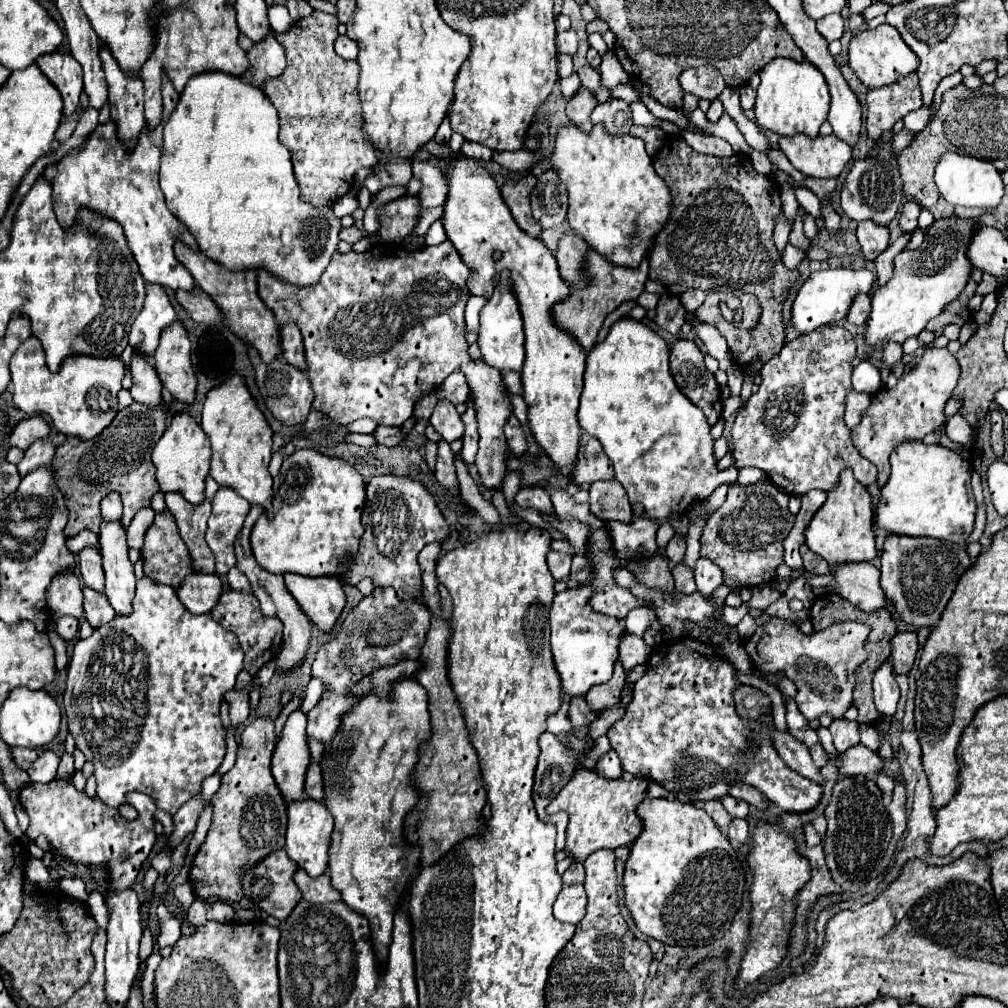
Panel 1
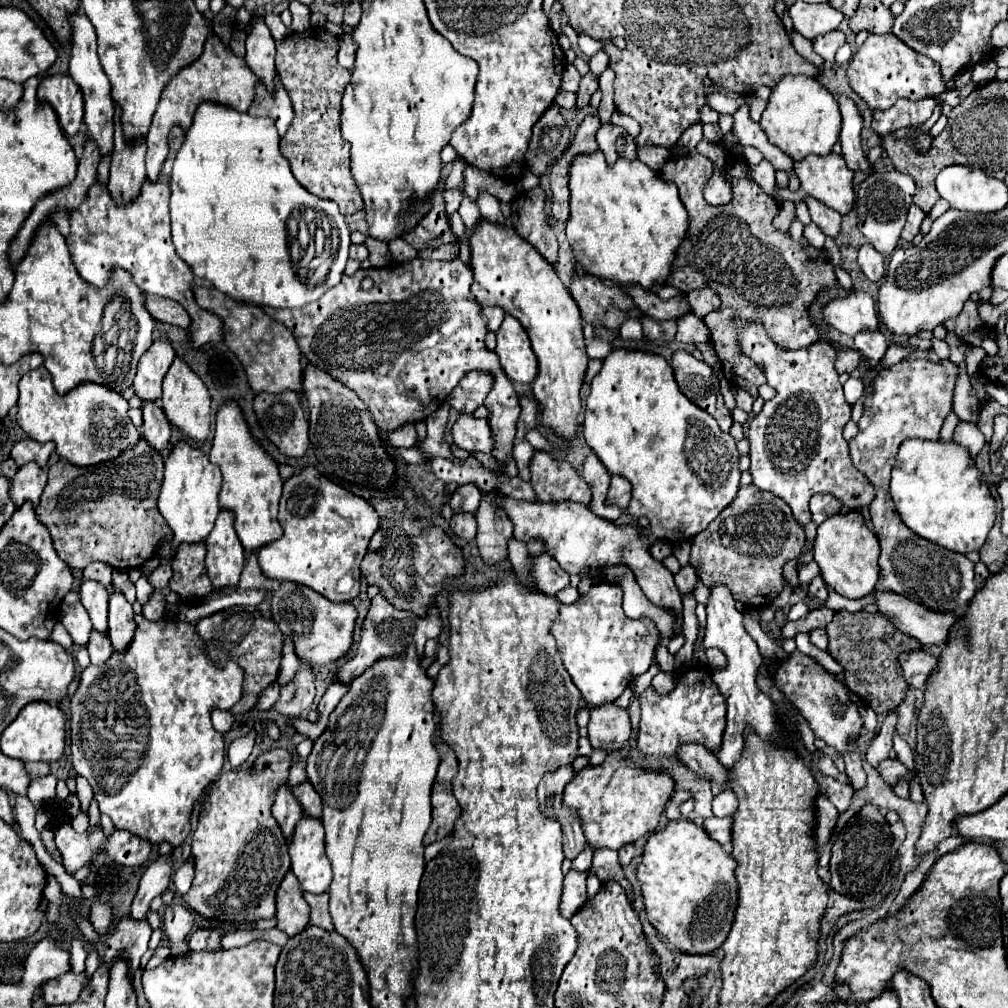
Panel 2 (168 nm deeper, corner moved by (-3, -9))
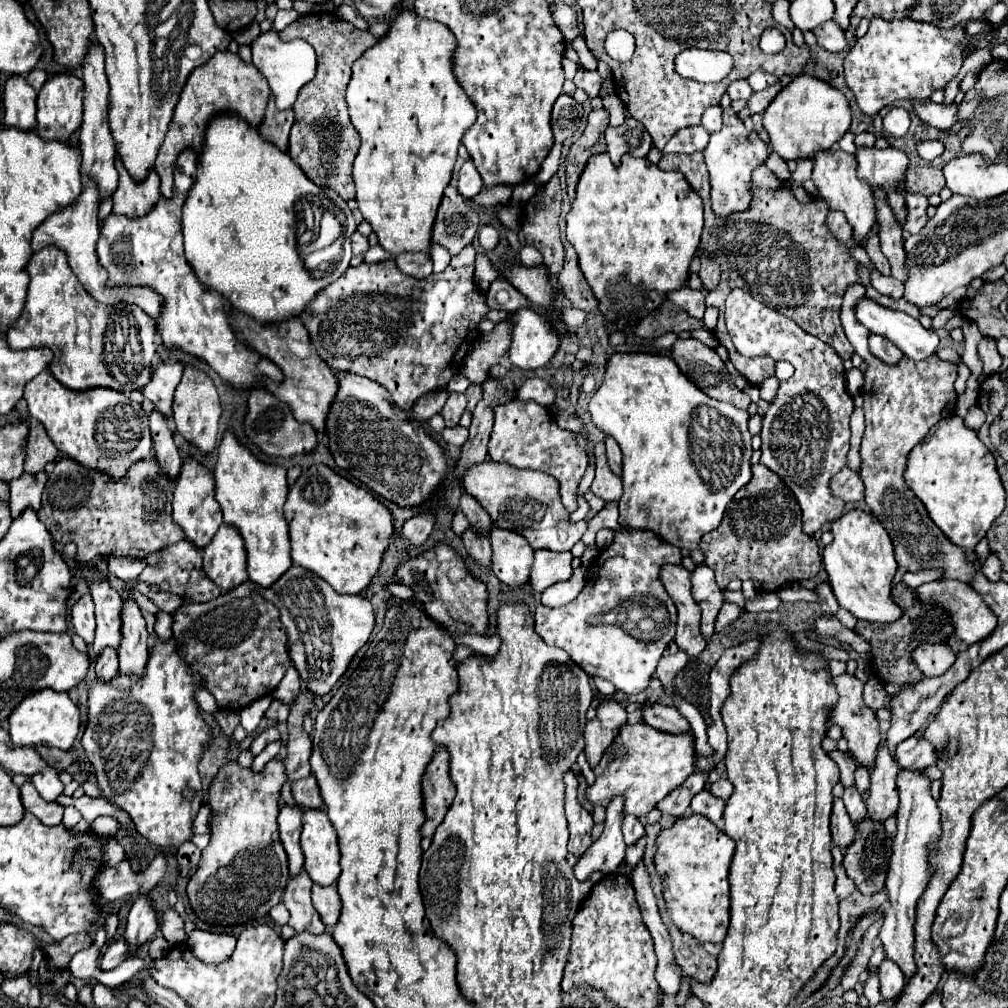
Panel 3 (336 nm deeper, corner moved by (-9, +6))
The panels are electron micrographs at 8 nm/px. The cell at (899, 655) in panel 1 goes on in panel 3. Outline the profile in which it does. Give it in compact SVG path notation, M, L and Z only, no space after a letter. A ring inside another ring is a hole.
M927 643L915 649L913 661L925 677L939 677L955 663L955 653L947 643Z

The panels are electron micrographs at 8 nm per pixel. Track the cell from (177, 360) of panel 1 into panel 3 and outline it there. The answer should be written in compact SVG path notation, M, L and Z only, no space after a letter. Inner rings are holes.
M185 367L183 379L175 389L175 401L173 401L173 421L177 433L183 435L185 441L189 441L201 453L211 453L217 441L219 415L221 415L221 407L219 407L219 397L213 381L203 371L195 367Z

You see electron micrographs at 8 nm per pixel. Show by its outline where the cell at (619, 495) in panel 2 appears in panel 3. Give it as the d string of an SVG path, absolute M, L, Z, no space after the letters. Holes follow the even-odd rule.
M607 437L605 445L607 445L607 463L609 463L611 471L621 475L621 449L619 449L617 441L613 437Z

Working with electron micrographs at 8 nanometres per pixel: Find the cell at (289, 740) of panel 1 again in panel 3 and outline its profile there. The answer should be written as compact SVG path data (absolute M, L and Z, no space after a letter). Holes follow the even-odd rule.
M285 805L279 811L279 837L283 841L289 859L289 877L295 877L303 871L303 851L299 845L301 815L303 811L299 807L289 807L289 805Z

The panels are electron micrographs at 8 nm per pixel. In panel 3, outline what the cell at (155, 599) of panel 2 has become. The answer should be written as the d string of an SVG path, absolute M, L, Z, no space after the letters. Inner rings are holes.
M159 611L157 615L157 623L155 623L155 633L161 641L169 641L171 639L171 615L165 611Z

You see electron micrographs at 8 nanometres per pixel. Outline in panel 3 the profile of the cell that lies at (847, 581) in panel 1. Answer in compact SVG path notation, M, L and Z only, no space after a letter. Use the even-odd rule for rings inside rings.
M943 579L943 581L935 581L935 583L927 583L915 589L917 597L921 601L929 601L929 603L937 603L943 605L951 617L953 617L953 625L955 625L955 635L965 641L967 645L973 645L977 641L983 641L985 637L989 637L995 631L997 625L997 617L995 613L991 613L989 605L983 601L983 597L967 583L963 581L951 581L951 579Z

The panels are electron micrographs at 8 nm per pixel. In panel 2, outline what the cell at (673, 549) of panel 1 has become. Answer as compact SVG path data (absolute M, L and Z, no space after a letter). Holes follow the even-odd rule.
M683 566L683 568L675 574L675 584L677 584L677 588L679 588L681 594L693 592L695 582L697 582L697 576L695 576L695 568L691 568L691 566Z

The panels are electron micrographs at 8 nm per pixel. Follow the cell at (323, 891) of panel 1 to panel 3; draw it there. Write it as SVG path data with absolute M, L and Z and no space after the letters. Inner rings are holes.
M335 883L329 887L313 885L313 905L315 905L317 913L321 915L321 921L327 927L333 927L341 913L341 899L337 893L337 885Z

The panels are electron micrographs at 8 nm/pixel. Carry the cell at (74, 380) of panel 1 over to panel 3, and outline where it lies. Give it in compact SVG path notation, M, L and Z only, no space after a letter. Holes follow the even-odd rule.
M45 369L25 385L23 399L29 405L31 417L43 423L47 435L65 457L83 467L101 471L113 481L123 479L135 461L151 455L149 417L139 403L129 407L131 399L123 393L113 389L71 391Z

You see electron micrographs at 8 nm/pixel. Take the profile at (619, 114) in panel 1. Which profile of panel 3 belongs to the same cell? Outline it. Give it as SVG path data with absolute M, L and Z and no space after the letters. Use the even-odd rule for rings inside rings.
M627 119L621 127L615 129L609 127L605 131L605 141L607 141L607 153L615 163L615 167L619 167L623 155L647 157L651 149L651 135L635 119Z

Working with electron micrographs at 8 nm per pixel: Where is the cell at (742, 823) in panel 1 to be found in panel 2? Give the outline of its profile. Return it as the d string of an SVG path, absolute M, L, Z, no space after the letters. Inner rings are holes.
M711 816L703 822L703 828L709 832L709 836L713 840L717 840L719 844L723 844L725 850L731 848L731 832L733 832L733 820L729 818L717 818Z

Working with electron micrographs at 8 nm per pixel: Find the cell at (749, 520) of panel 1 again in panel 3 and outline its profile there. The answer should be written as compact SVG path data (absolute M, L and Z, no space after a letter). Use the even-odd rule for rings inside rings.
M761 463L753 465L753 479L749 481L749 485L745 485L743 489L739 489L735 493L735 497L727 505L721 525L703 537L699 547L705 553L705 563L715 571L715 579L721 589L725 589L727 583L737 577L741 581L745 581L745 579L753 581L755 589L759 593L769 593L769 591L777 591L795 581L813 579L821 569L817 541L813 537L807 537L801 529L801 509L799 509L795 495L781 481L781 477L777 473L773 473L771 469L767 469Z

